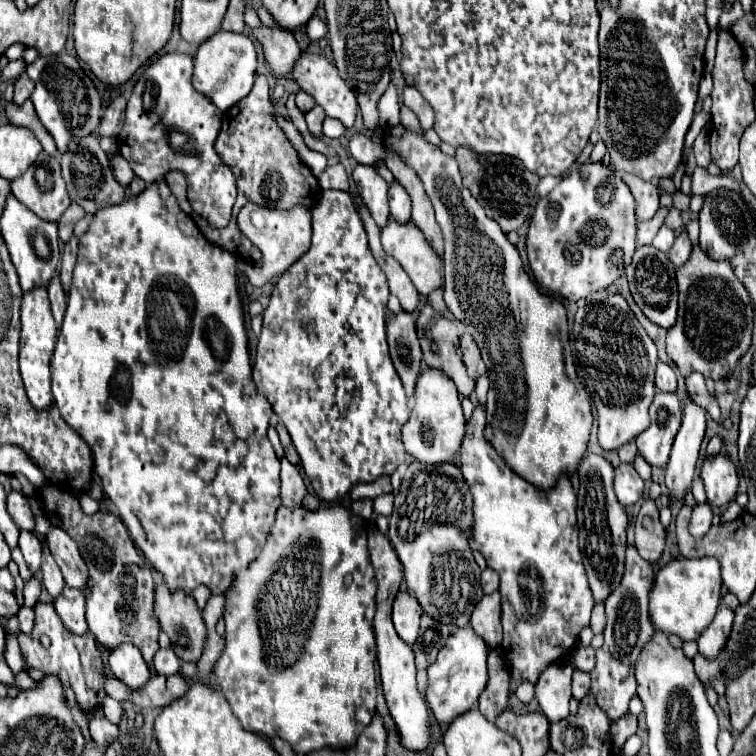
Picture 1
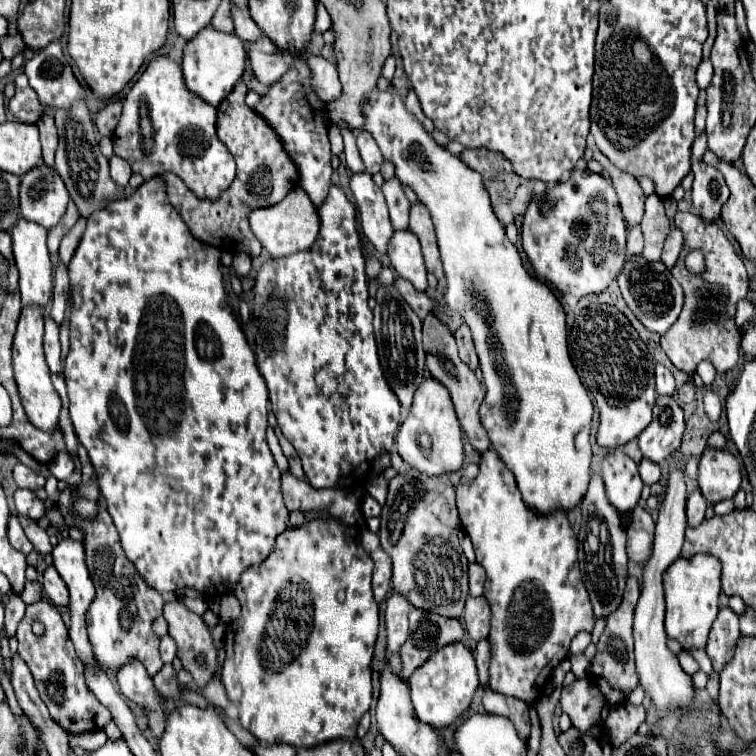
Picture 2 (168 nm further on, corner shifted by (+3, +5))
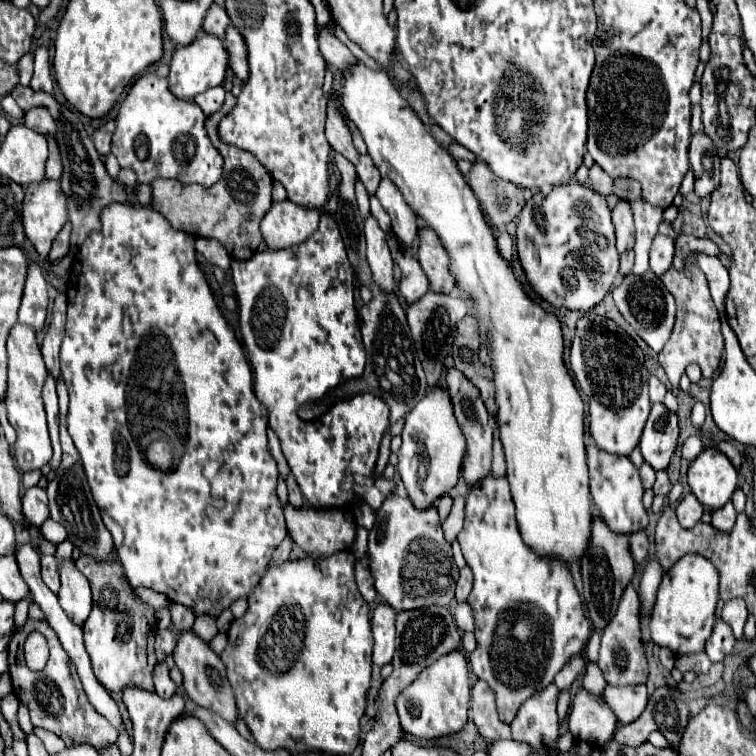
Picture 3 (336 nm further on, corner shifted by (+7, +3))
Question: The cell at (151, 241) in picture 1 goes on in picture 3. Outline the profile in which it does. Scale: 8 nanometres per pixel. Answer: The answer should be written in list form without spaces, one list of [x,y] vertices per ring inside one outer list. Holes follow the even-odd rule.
[[[111,203],[101,211],[99,231],[93,231],[87,241],[81,245],[75,257],[75,269],[71,271],[67,287],[67,329],[61,345],[61,373],[69,389],[69,413],[65,417],[67,431],[81,455],[81,463],[97,501],[105,527],[113,535],[115,553],[123,565],[125,577],[133,589],[149,587],[159,593],[165,593],[169,601],[183,603],[195,613],[219,615],[229,609],[237,599],[247,597],[253,587],[261,581],[275,549],[287,537],[287,525],[279,497],[275,493],[277,485],[277,465],[267,447],[267,411],[255,397],[253,373],[245,359],[245,353],[235,337],[235,331],[229,327],[221,315],[211,287],[201,271],[195,255],[195,237],[185,231],[177,231],[171,223],[153,207],[131,205],[131,203]],[[143,435],[163,435],[173,447],[183,447],[183,457],[175,469],[161,471],[147,463],[137,445],[137,437]]]

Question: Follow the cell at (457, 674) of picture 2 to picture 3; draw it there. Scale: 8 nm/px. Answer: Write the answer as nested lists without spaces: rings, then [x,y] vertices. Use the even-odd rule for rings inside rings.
[[[451,651],[443,655],[433,665],[425,667],[417,679],[405,687],[405,691],[397,699],[399,721],[405,733],[415,737],[433,739],[449,733],[457,733],[467,723],[469,713],[469,699],[471,699],[471,685],[469,685],[469,669],[467,659],[461,651]]]

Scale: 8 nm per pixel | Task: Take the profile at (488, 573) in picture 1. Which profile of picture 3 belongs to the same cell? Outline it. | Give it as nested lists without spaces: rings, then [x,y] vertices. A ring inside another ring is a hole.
[[[463,567],[459,571],[459,581],[457,581],[457,589],[455,589],[455,597],[457,601],[467,601],[469,593],[471,593],[471,587],[473,587],[473,573],[469,567]]]

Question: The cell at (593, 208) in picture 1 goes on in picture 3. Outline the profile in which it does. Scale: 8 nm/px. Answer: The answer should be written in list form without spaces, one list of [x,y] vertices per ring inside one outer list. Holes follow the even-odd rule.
[[[569,181],[567,185],[553,187],[549,193],[539,191],[533,195],[517,223],[517,253],[519,261],[523,265],[523,271],[531,283],[531,287],[551,305],[557,309],[577,309],[577,311],[589,311],[601,299],[607,295],[607,291],[613,287],[617,273],[619,273],[619,253],[615,247],[615,229],[611,221],[611,209],[607,207],[607,201],[603,195],[595,193],[593,189]]]

